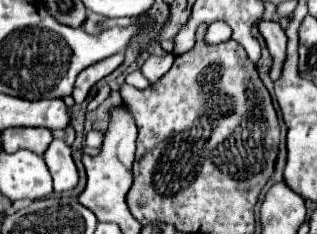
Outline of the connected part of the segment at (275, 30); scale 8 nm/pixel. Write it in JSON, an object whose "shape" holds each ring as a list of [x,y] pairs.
{"shape":[[[260,20],[258,22],[258,30],[266,40],[266,48],[274,58],[274,66],[272,66],[272,80],[280,78],[282,74],[282,66],[286,60],[286,34],[282,30],[282,26],[278,22],[270,22],[270,20]]]}

